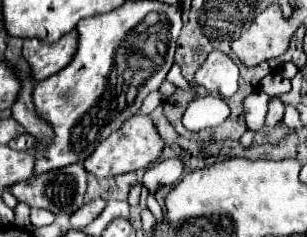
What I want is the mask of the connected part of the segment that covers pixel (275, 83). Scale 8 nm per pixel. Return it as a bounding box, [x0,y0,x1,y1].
[260,73,290,95]

